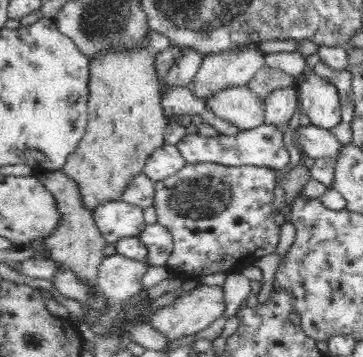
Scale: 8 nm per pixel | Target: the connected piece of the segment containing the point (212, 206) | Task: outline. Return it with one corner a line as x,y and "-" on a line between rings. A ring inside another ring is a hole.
197,163
194,165
186,164
175,176
163,179
160,183
155,184
155,202
153,207
157,210
158,224
167,228
173,236
174,247
166,266
170,276
185,281
200,279
203,275
215,273
223,273
225,275
241,273
246,267
255,265
261,257
270,255
270,253
276,253
277,245
281,241
281,226
275,223
276,209
274,203
274,189
278,176
277,171
269,167
226,167
215,163

